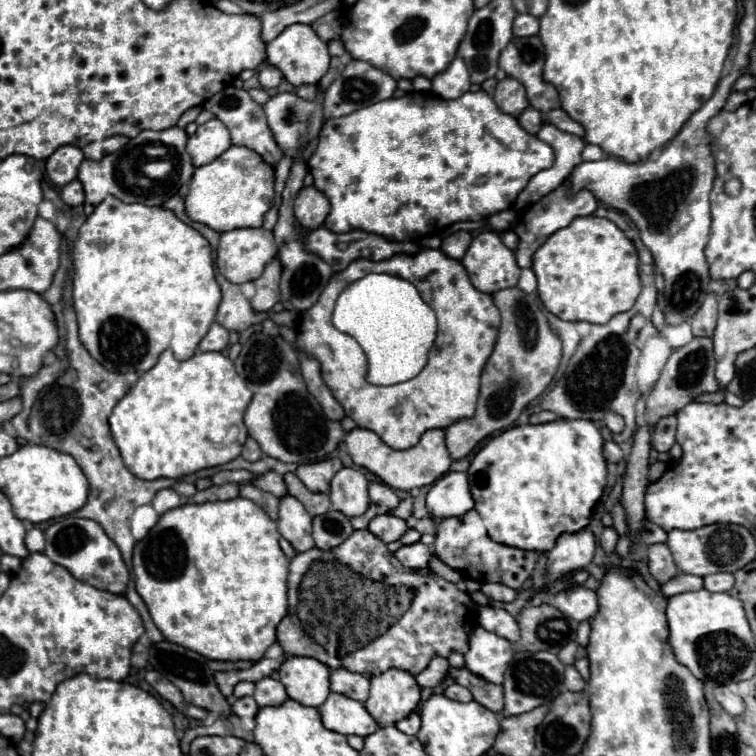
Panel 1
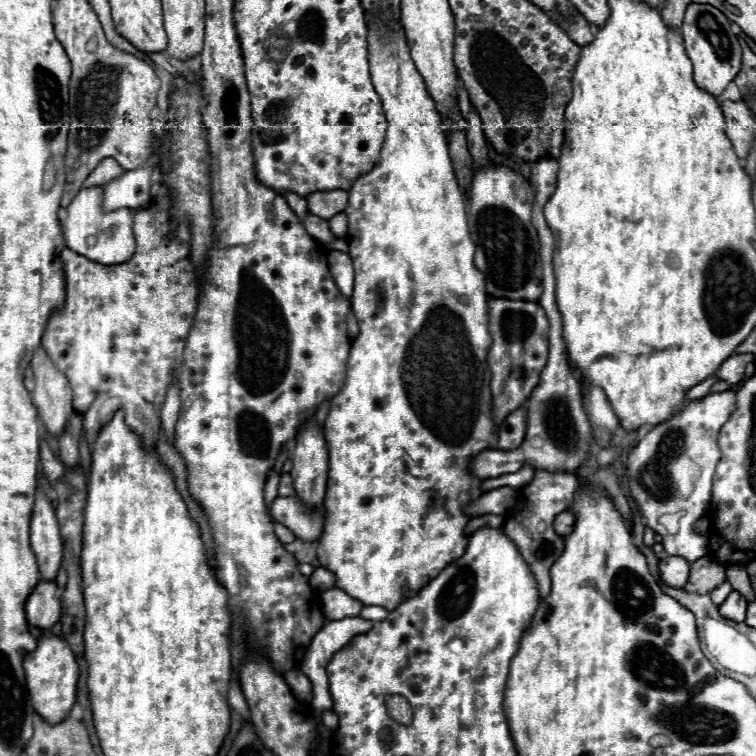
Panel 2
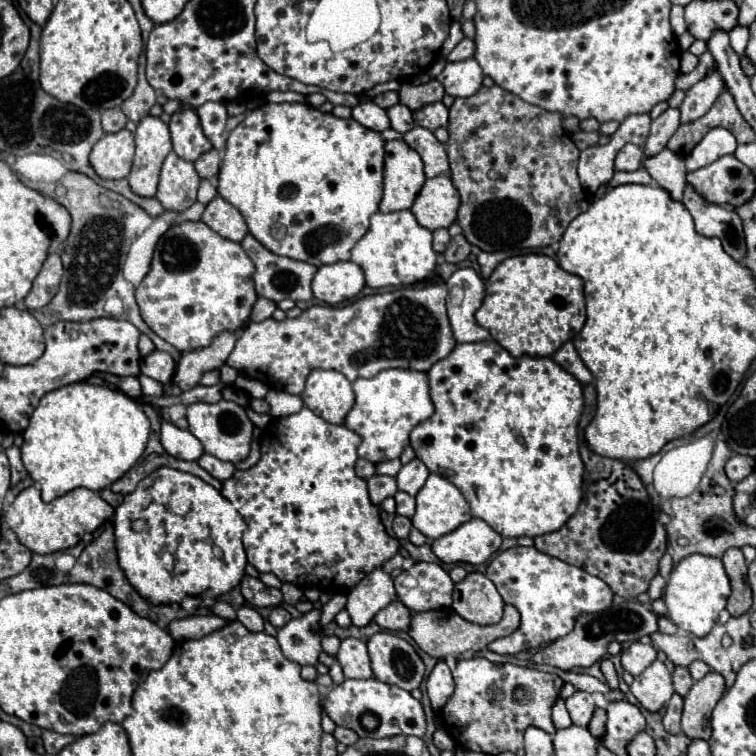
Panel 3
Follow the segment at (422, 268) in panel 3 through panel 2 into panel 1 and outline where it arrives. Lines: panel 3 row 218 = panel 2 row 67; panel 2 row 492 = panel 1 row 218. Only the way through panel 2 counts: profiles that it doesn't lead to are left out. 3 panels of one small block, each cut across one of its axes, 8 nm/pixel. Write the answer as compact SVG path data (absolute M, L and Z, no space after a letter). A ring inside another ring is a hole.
M478 90L478 92L466 92L456 100L444 100L444 98L440 98L432 92L410 92L402 98L388 98L388 100L376 102L372 106L360 108L360 110L348 114L348 116L330 118L330 120L324 122L324 128L320 132L320 138L318 138L316 152L308 160L308 168L310 168L310 174L314 176L314 186L330 200L330 206L332 206L328 218L324 220L324 226L328 230L332 230L336 234L352 232L352 230L364 230L364 232L370 232L370 234L384 236L388 240L404 242L404 240L418 240L420 236L426 236L432 230L442 228L442 226L450 226L454 222L466 222L466 220L476 222L476 220L482 220L490 214L512 208L518 194L526 188L528 180L534 174L538 174L540 170L546 170L548 166L552 166L552 162L554 162L554 150L546 142L542 142L536 136L528 134L518 124L518 120L514 116L504 114L502 110L498 110L498 106L496 106L496 102L492 100L490 94Z

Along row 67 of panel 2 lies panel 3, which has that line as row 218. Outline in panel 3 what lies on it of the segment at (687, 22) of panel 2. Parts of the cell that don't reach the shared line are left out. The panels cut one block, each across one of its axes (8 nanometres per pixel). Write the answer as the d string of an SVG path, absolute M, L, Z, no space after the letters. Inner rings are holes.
M690 188L684 190L682 204L692 214L698 234L706 238L718 238L730 258L736 262L744 260L744 254L748 254L748 250L744 246L742 220L734 208L708 204Z

